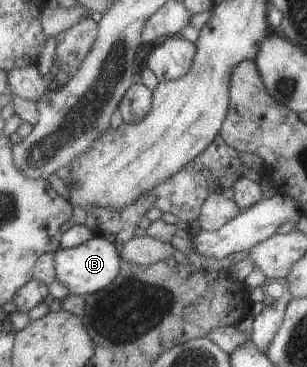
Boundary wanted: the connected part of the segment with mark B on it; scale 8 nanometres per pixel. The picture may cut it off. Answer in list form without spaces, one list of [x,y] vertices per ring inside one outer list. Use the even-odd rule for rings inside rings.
[[[93,236],[75,247],[59,247],[53,252],[55,279],[71,295],[84,296],[105,287],[119,273],[119,249],[105,236]]]

